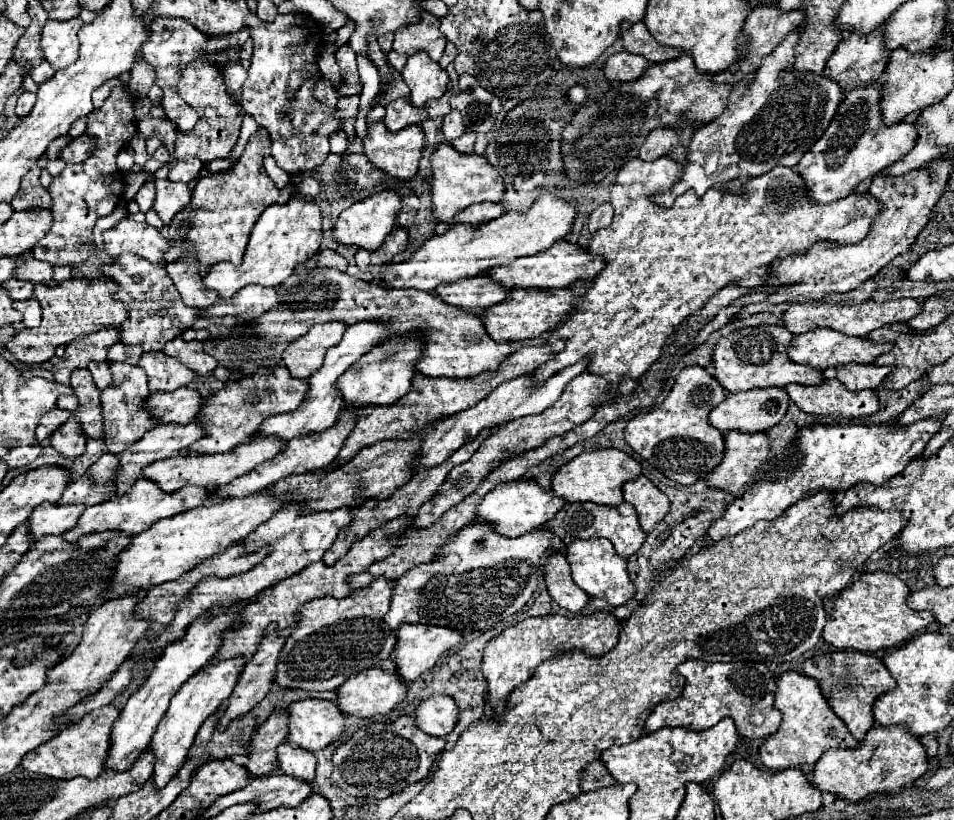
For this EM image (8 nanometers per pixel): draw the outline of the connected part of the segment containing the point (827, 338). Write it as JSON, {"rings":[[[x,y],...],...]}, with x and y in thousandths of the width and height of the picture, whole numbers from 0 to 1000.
{"rings":[[[849,401],[847,406],[834,409],[826,423],[826,435],[834,443],[868,450],[881,443],[914,443],[922,430],[935,428],[937,418],[916,418],[906,411],[891,411],[885,406],[876,406],[874,401]]]}

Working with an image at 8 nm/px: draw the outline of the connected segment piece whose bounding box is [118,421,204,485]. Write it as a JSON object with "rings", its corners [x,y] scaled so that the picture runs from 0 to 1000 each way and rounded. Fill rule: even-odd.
{"rings":[[[212,516],[197,518],[166,518],[155,526],[147,538],[128,550],[126,557],[126,577],[124,591],[132,587],[143,587],[149,582],[149,572],[168,560],[176,560],[189,550],[195,550],[203,538],[214,533]]]}

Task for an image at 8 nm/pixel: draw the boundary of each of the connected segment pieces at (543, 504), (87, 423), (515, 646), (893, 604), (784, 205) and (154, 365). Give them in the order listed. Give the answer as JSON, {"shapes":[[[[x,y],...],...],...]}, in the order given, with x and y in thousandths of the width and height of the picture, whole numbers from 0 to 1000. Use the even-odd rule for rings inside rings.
{"shapes":[[[[545,584],[545,587],[530,587],[522,594],[518,594],[501,618],[501,630],[505,635],[514,635],[520,640],[522,650],[528,650],[530,655],[543,655],[551,648],[558,648],[562,643],[568,643],[572,635],[577,635],[589,618],[591,609],[585,606],[579,599],[572,599],[564,591],[560,584]]],[[[80,450],[73,460],[73,470],[80,477],[84,489],[84,499],[80,501],[80,511],[86,516],[86,523],[96,535],[107,535],[107,494],[105,494],[105,474],[99,470],[92,450]]],[[[623,748],[614,752],[591,752],[591,750],[570,750],[570,752],[556,752],[539,765],[528,767],[522,777],[518,777],[509,791],[505,804],[505,821],[512,835],[512,857],[516,872],[530,870],[530,855],[537,840],[553,830],[566,806],[579,804],[593,794],[612,794],[621,801],[631,801],[635,794],[644,791],[648,784],[650,760],[637,748]]],[[[916,696],[901,701],[891,716],[887,716],[874,733],[866,733],[866,765],[864,779],[878,791],[895,791],[906,796],[922,796],[943,789],[958,774],[971,770],[979,760],[975,745],[958,745],[952,740],[954,718],[939,701],[929,696]]],[[[700,189],[686,196],[673,196],[667,191],[656,196],[648,209],[639,235],[639,248],[644,252],[642,274],[625,282],[616,299],[616,306],[633,313],[635,326],[614,352],[610,370],[612,374],[604,374],[597,387],[593,387],[591,394],[587,394],[579,406],[577,416],[591,413],[593,423],[572,445],[560,452],[564,465],[570,465],[572,460],[608,440],[614,433],[618,435],[616,452],[635,460],[642,470],[646,470],[654,457],[669,462],[694,433],[696,416],[702,413],[723,384],[730,384],[757,350],[767,343],[778,350],[799,348],[803,328],[811,316],[824,316],[843,309],[860,291],[881,294],[883,299],[899,296],[910,287],[916,265],[920,265],[920,255],[925,255],[925,250],[920,250],[910,233],[893,235],[874,248],[855,248],[849,243],[841,213],[836,213],[832,204],[822,201],[811,204],[799,216],[782,218],[780,235],[776,238],[742,230],[734,243],[727,233],[719,233],[706,245],[704,252],[692,252],[686,245],[686,238],[692,230],[702,230],[715,216],[717,201],[719,196],[709,196]]],[[[170,428],[151,430],[145,445],[153,450],[157,477],[182,477],[187,472],[199,470],[205,460],[205,452],[180,435],[174,435]]]]}

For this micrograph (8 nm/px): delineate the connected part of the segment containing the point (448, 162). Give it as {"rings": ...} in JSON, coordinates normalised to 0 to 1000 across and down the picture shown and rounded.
{"rings":[[[461,174],[453,189],[451,226],[455,238],[455,265],[459,270],[472,270],[478,260],[482,260],[495,248],[524,248],[530,238],[526,216],[522,216],[522,209],[509,196],[507,189],[480,187],[472,174]]]}

